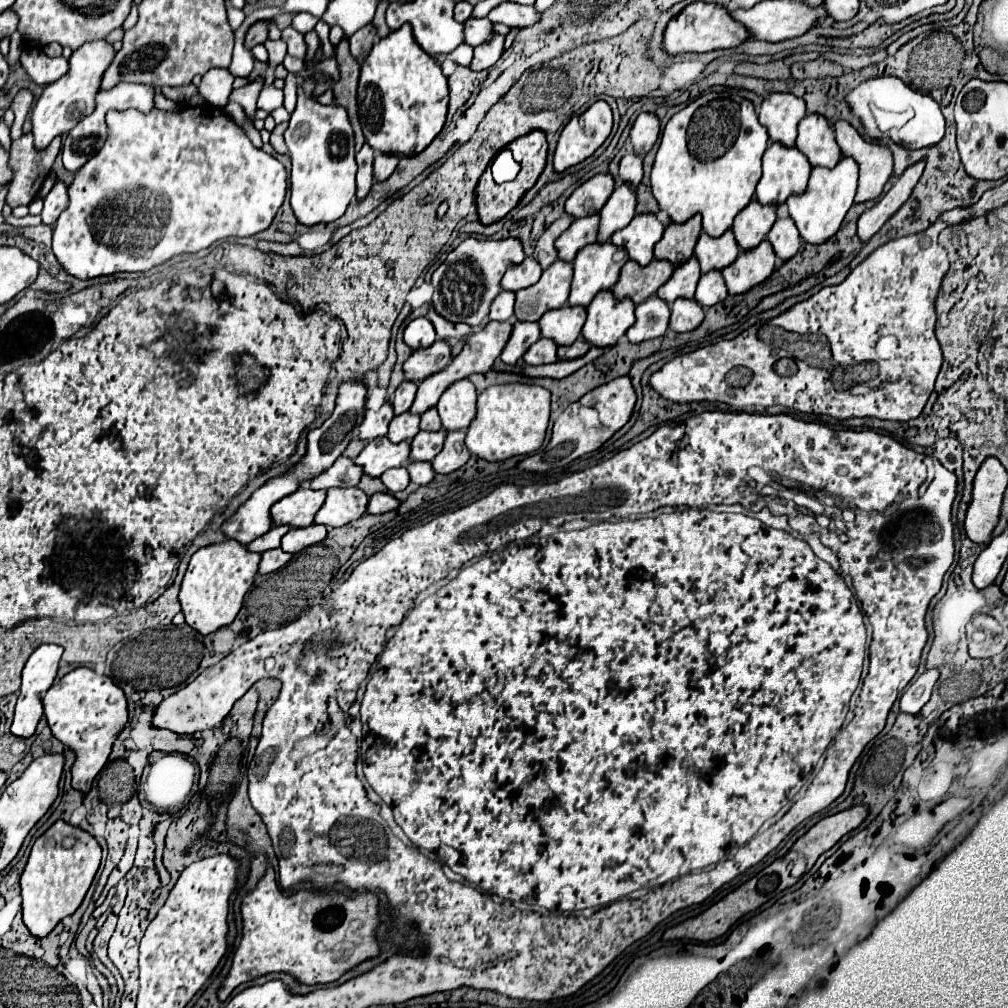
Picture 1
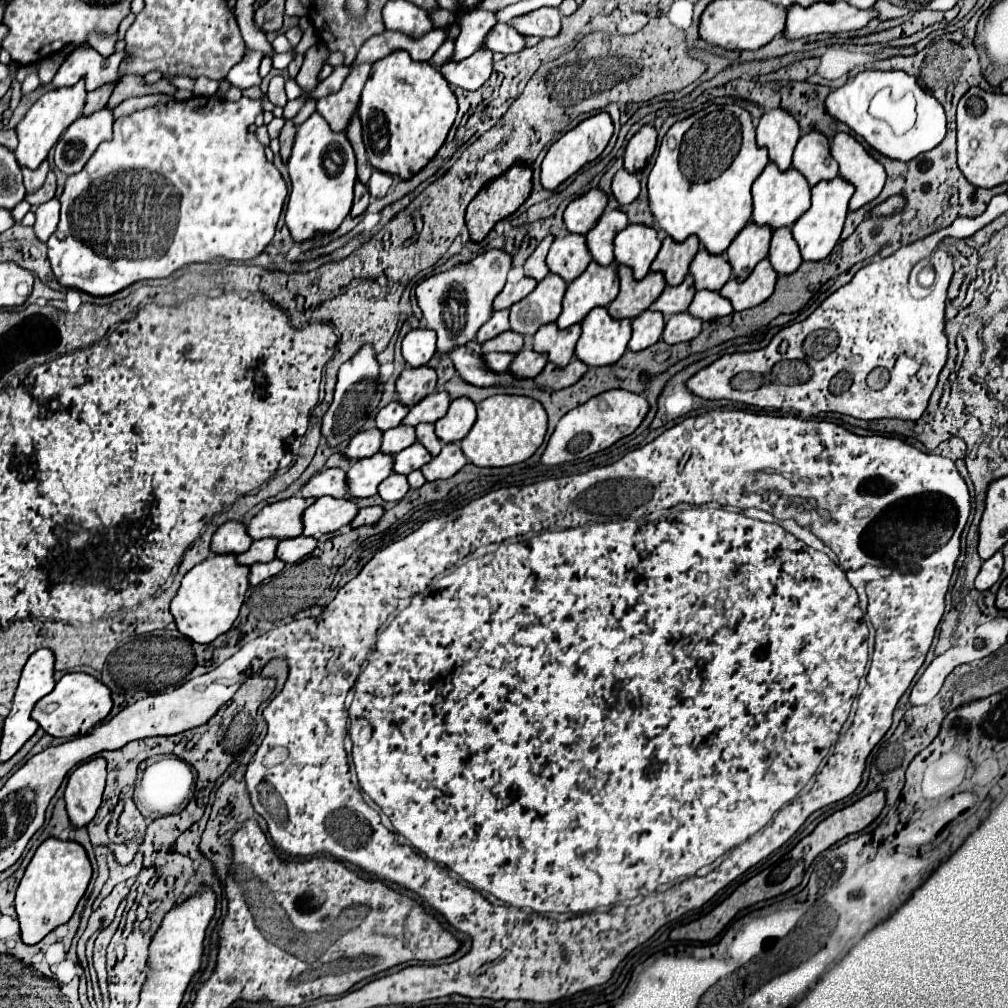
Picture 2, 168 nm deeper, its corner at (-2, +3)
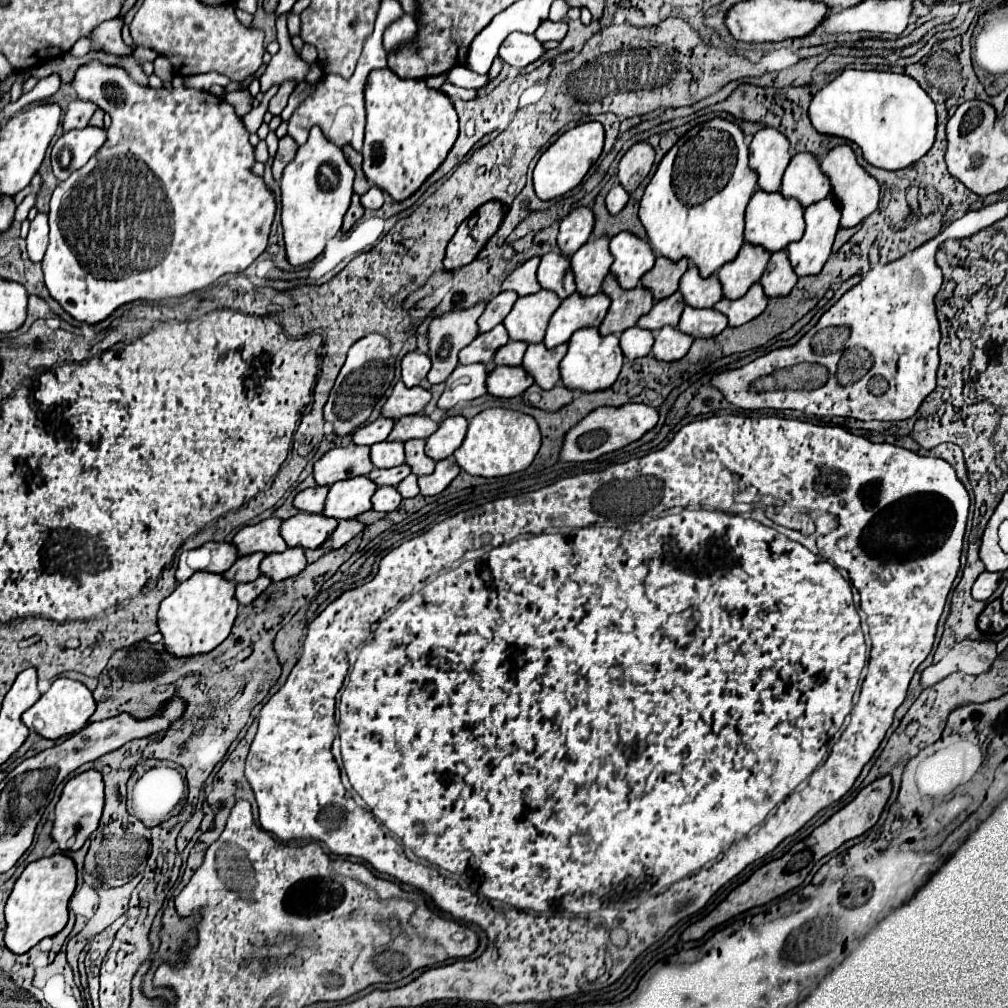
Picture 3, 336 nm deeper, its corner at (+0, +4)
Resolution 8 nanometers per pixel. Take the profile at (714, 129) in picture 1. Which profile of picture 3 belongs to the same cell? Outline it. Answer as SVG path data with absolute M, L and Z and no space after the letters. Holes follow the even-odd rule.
M709 120L693 128L693 132L709 132L709 136L717 136L721 144L729 144L733 148L733 176L729 176L729 184L721 188L721 192L713 192L705 204L681 204L677 200L677 192L673 192L673 160L677 160L677 144L665 154L657 172L653 174L649 186L645 188L641 206L639 206L639 220L647 230L649 244L655 254L665 256L673 262L687 258L693 266L699 268L703 278L709 274L717 274L721 266L731 262L739 248L743 246L743 228L745 228L745 208L757 188L757 176L749 168L749 148L745 144L745 136L735 122L729 120Z

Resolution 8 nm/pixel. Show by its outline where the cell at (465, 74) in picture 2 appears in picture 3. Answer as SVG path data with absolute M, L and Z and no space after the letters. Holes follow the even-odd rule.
M443 84L441 86L441 92L451 98L451 100L473 100L477 90L467 90L467 88L459 88L459 86L453 86L453 84Z

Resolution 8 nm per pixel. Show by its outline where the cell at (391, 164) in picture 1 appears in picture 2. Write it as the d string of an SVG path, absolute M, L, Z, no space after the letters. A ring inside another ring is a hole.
M373 173L367 187L373 197L383 197L389 191L391 183L393 183L393 177L389 173Z

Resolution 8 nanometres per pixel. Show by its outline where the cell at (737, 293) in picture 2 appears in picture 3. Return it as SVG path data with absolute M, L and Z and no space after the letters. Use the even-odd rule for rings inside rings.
M753 284L753 288L749 288L749 292L739 300L725 300L725 298L719 300L715 304L715 310L727 316L729 326L737 328L751 322L759 314L763 314L765 306L767 306L767 300L761 290L761 284Z

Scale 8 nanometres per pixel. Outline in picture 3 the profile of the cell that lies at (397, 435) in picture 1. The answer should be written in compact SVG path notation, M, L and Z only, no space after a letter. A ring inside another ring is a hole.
M381 442L371 446L371 462L375 468L395 468L405 462L403 442Z

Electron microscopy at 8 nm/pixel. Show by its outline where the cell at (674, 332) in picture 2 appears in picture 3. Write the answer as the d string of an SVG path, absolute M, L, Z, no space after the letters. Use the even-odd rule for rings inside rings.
M665 326L655 332L655 344L653 344L653 358L661 362L675 362L681 360L693 344L693 338L679 332L677 328Z

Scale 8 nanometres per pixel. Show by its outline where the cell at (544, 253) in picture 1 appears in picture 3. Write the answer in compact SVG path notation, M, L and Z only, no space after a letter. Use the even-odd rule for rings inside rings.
M539 258L527 260L523 266L513 270L505 278L505 284L501 284L501 290L513 290L517 296L529 296L539 292L541 286L537 284L537 276L535 276L537 266L539 266Z

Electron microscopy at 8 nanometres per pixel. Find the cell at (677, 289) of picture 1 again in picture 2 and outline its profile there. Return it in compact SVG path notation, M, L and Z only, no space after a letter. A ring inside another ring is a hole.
M687 275L681 285L675 285L675 287L667 285L663 289L663 293L659 295L659 299L649 309L661 311L665 317L671 317L675 313L685 311L691 305L695 291L697 291L695 289L695 283L691 281L691 275Z

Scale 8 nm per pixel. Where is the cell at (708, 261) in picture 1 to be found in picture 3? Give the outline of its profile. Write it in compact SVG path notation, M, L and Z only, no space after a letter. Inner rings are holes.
M689 266L683 274L679 292L683 294L683 302L691 308L713 308L717 300L721 300L721 284L717 276L701 278L695 266Z

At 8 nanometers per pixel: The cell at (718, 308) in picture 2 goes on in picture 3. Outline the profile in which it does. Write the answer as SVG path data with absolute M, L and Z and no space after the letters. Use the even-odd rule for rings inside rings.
M687 306L681 314L681 322L677 328L693 338L713 338L727 328L727 318L713 308L697 310Z

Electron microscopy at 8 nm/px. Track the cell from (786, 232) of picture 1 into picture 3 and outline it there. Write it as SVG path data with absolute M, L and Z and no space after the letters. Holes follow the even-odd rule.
M785 250L775 252L765 268L763 278L761 278L761 286L763 286L765 296L769 300L789 296L789 292L795 288L795 284L797 284L797 276L793 276L793 268L789 264Z

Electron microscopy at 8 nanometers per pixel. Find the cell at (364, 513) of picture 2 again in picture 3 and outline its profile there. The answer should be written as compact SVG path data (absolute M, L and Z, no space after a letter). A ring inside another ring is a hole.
M341 520L335 528L335 532L331 534L331 550L337 550L341 546L345 546L351 538L355 538L359 532L363 530L363 524L357 520Z

